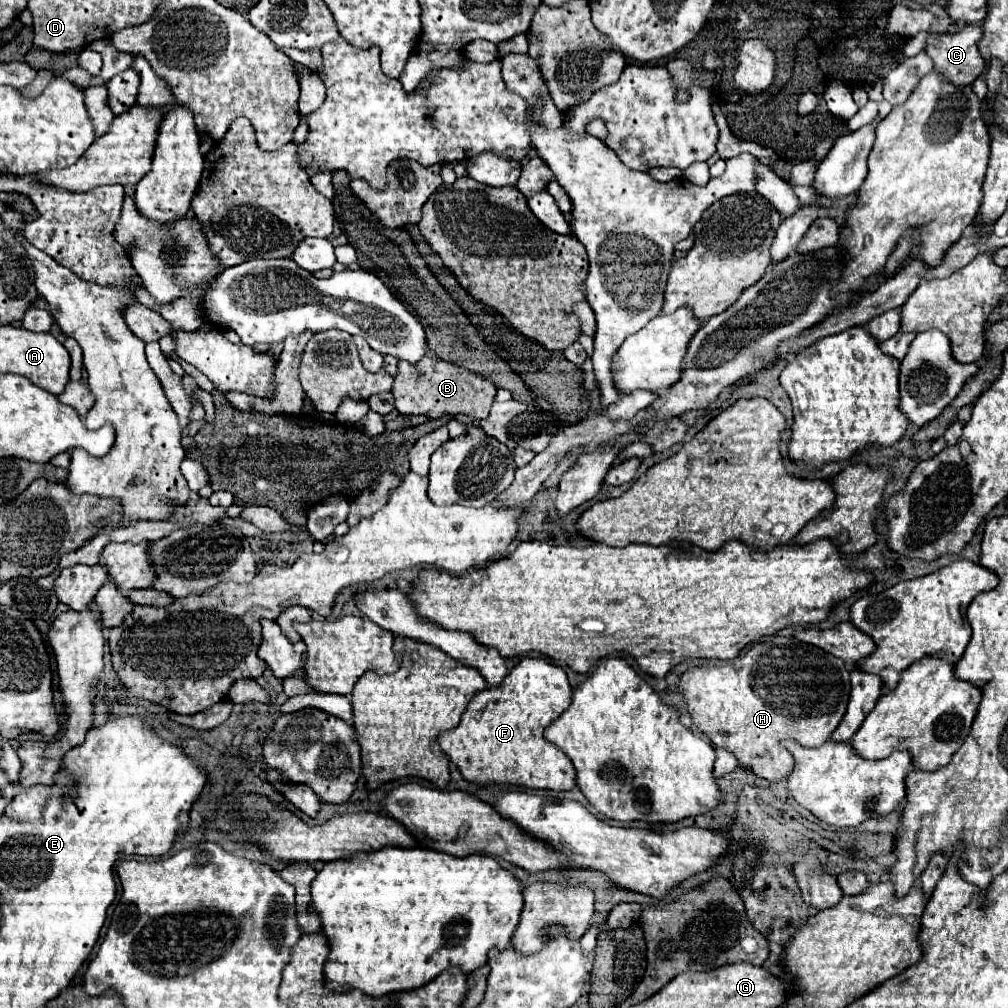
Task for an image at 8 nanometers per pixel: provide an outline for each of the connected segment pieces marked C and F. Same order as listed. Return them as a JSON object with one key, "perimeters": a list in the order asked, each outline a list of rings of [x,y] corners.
{"perimeters":[[[[967,25],[959,33],[929,33],[925,53],[933,59],[933,71],[951,85],[971,85],[985,69],[977,43],[981,39],[979,25]]],[[[525,657],[511,669],[501,687],[485,689],[469,701],[461,723],[441,733],[439,745],[471,783],[571,791],[577,785],[573,765],[543,737],[545,727],[567,711],[571,695],[573,689],[561,667],[545,659]]]]}

